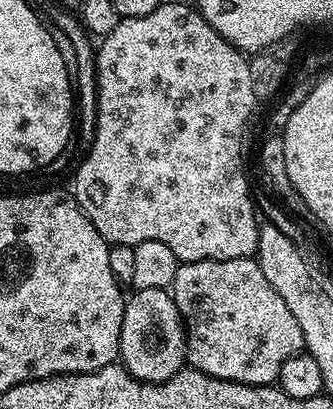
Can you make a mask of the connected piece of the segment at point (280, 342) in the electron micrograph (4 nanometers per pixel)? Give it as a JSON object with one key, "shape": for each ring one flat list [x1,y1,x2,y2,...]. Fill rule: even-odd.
{"shape":[[254,257,183,261,176,271,172,294,185,325,185,364,204,375,245,385,272,385,277,382,284,362,303,352,304,335,300,331,300,323,296,323,292,311,288,311,284,299,276,295,272,283,264,279,264,271,260,271]]}

